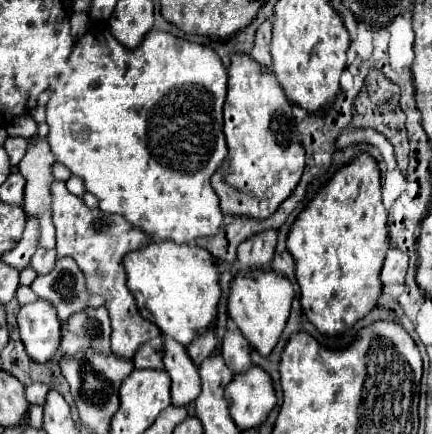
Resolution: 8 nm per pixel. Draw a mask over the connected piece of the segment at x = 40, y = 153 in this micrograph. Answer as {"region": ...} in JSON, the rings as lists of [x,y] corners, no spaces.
{"region":[[[42,123],[38,127],[38,141],[34,145],[28,145],[26,155],[20,161],[20,173],[28,181],[24,205],[48,205],[50,203],[48,185],[50,185],[50,179],[54,179],[50,173],[50,165],[54,161],[56,159],[46,143],[46,123]]]}

